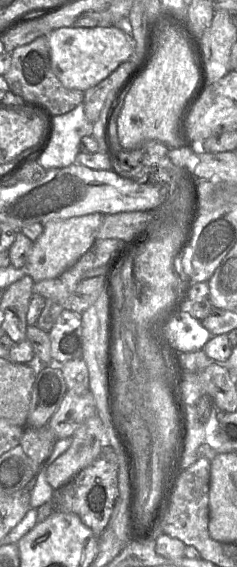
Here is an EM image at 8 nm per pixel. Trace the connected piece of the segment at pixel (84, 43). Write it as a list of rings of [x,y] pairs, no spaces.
[[[116,26],[62,27],[47,35],[51,68],[68,89],[87,91],[107,78],[134,51],[134,39]]]

